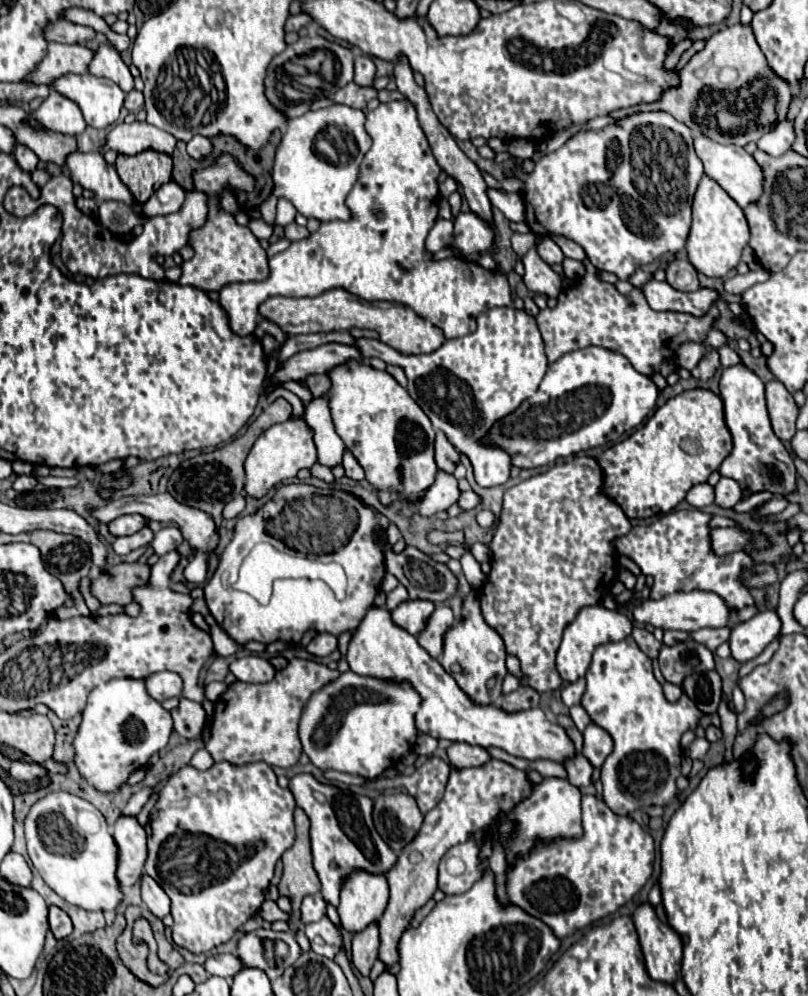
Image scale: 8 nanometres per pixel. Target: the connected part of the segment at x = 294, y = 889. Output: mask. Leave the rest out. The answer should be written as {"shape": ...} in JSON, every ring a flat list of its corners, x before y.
{"shape":[[295,807,295,829,297,837,291,849,283,853,283,877,279,883,279,895,287,895,293,903,293,917,289,919,291,931,299,925,299,905,305,895,313,895,321,889,319,877,313,869,311,861,311,845,309,845,309,819,305,811]]}

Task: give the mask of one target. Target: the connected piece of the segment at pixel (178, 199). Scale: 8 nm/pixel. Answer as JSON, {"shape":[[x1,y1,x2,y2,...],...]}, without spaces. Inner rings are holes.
{"shape":[[169,181,169,183,161,185,147,203,143,203,143,205,135,203,135,205,143,215,157,217,157,215,177,213,183,207,183,203,185,203,185,189,181,185,177,185,175,181]]}

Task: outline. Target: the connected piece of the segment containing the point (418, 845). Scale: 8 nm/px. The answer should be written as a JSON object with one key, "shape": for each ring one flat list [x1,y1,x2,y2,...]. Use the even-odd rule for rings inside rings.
{"shape":[[492,758,485,767,451,769,443,799,429,813,425,813,417,839,413,839,413,843,401,851,397,867,393,867,393,871,387,875,391,897,385,915,377,923,381,933,379,959,385,965,397,963,397,939,401,937,401,931,405,931,409,925,413,911,425,905,437,891,437,865,441,855,445,855,449,847,485,831,499,811,511,811,525,795,529,795,529,779,525,777,525,771,519,771,504,761]]}

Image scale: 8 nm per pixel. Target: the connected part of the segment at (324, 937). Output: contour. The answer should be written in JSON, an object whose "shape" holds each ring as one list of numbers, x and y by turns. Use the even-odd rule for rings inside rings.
{"shape":[[327,915,319,919,317,923,309,923,305,927,305,935,311,941,311,949,319,955,325,955,328,959,333,959,335,953,338,953,344,946,339,929,329,921]]}

